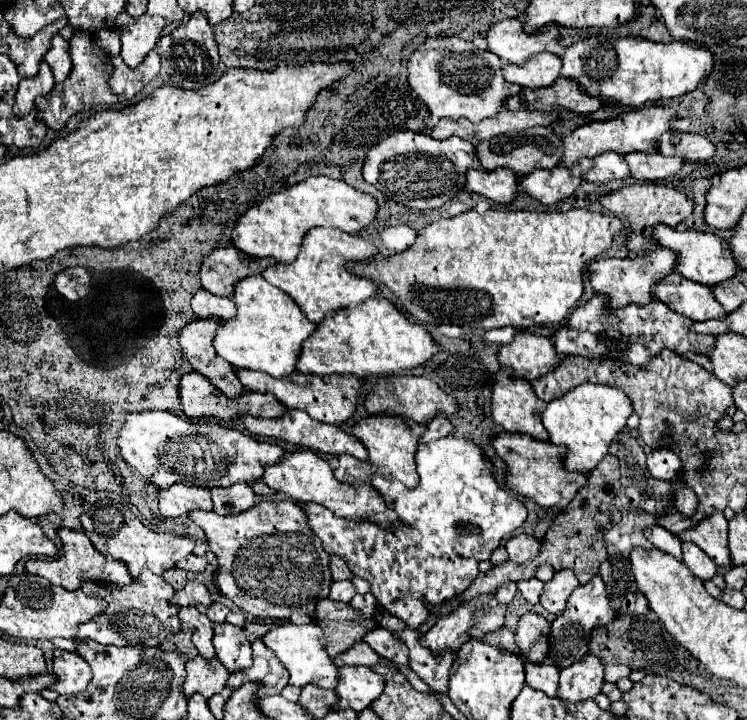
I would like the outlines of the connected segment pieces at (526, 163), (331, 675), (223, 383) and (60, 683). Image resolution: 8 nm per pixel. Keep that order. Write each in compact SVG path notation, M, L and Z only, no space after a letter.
M535 126L525 128L523 132L507 132L501 136L493 136L491 140L475 144L475 154L479 156L479 164L485 170L497 170L497 168L509 168L519 176L525 176L533 172L533 168L553 168L559 164L563 156L563 142L555 136L551 128Z
M281 624L271 628L263 638L263 644L275 652L279 662L289 672L289 684L303 688L305 684L317 684L321 688L337 686L337 668L331 662L331 656L323 648L323 630L315 624Z
M193 320L179 330L179 346L195 372L207 376L207 380L229 398L235 398L243 392L243 384L239 384L233 366L217 356L211 342L221 324L221 320Z
M55 650L53 672L57 676L57 682L49 688L57 694L79 694L87 688L91 680L91 668L75 652Z

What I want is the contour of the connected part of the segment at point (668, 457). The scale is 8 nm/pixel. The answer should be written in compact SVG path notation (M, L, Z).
M669 448L653 450L647 456L647 470L657 480L671 480L681 470L681 460Z

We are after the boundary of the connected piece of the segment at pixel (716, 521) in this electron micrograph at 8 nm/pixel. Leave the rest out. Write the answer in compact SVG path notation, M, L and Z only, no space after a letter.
M713 512L703 518L695 528L681 532L677 536L681 542L697 544L717 566L731 566L727 548L727 520L723 512Z

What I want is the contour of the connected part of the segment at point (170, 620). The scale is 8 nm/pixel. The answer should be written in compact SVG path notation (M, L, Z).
M143 570L125 588L103 588L87 580L81 584L81 588L97 588L97 592L107 600L107 610L103 614L91 618L85 624L79 624L79 636L83 638L91 638L99 644L143 648L143 646L159 646L169 634L181 630L181 624L177 620L179 608L169 604L169 598L173 598L175 590L151 570Z

